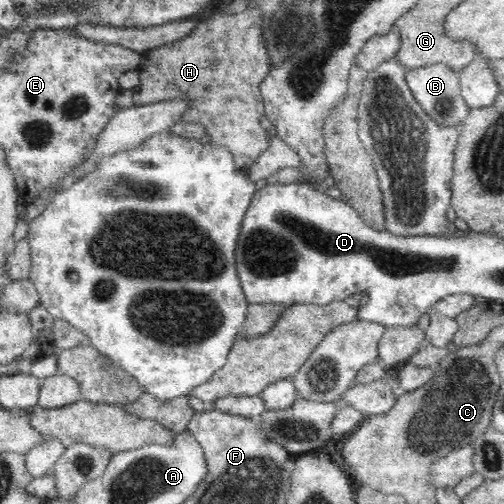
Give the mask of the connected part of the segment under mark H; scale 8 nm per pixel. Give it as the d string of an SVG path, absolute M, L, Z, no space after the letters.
M248 7L238 14L221 10L199 18L189 35L141 53L137 69L140 84L133 89L133 104L142 106L187 96L189 105L181 120L201 124L210 136L207 144L227 148L238 170L250 166L270 141L260 122L265 116L261 84L271 68L261 32L259 8Z

